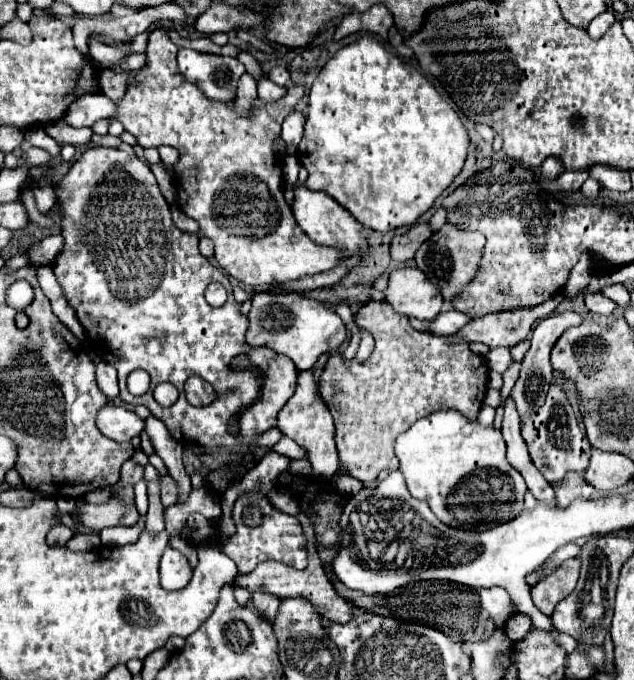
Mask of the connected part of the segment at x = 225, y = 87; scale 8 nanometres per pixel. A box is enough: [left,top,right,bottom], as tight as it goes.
[177,48,245,104]

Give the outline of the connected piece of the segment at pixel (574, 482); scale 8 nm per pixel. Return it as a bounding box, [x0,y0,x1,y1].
[553,472,595,508]

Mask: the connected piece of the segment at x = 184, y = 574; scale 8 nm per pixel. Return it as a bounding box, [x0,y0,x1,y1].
[159,544,191,590]

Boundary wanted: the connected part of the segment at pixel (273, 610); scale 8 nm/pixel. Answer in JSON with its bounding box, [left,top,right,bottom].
[251,592,281,622]

